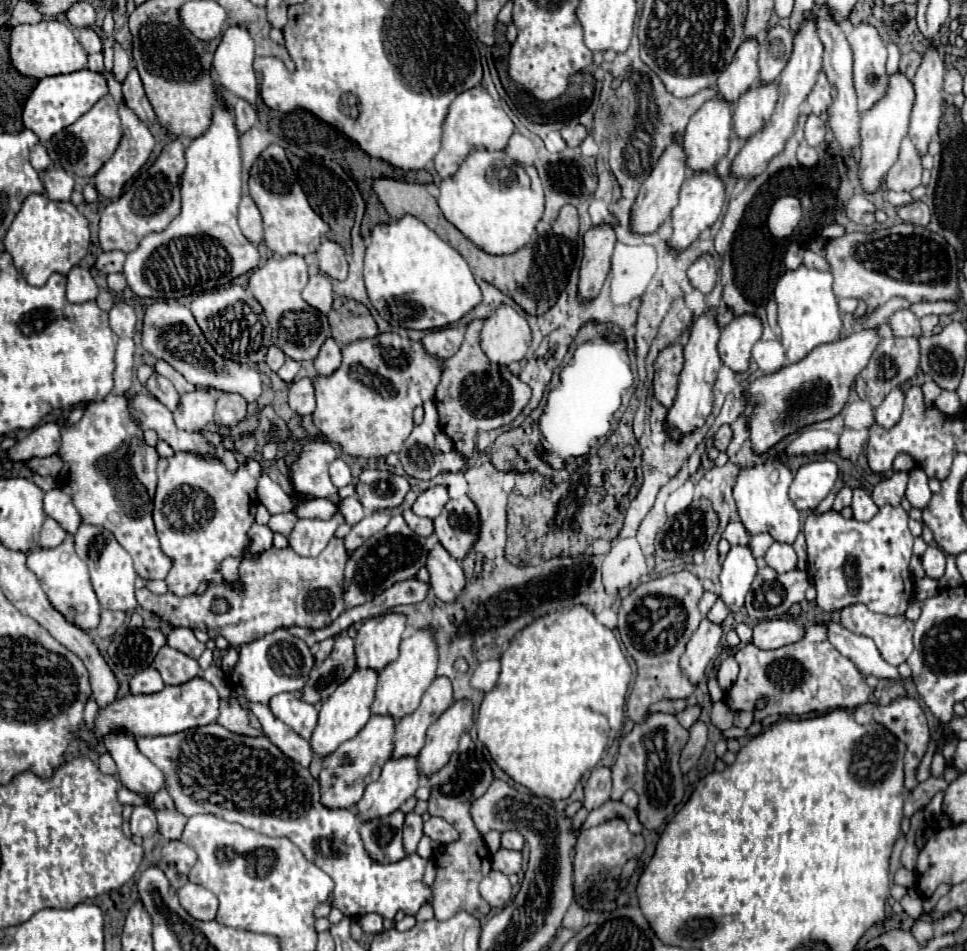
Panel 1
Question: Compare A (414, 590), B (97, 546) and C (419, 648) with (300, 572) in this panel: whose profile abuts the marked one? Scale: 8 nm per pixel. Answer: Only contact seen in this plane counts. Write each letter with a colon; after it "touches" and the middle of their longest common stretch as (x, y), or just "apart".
A: touches (337, 617)
B: touches (136, 599)
C: apart

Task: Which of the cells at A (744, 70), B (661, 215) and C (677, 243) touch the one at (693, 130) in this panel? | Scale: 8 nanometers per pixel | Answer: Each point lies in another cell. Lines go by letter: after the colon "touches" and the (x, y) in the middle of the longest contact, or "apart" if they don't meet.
A: touches (725, 100)
B: touches (684, 156)
C: touches (701, 171)

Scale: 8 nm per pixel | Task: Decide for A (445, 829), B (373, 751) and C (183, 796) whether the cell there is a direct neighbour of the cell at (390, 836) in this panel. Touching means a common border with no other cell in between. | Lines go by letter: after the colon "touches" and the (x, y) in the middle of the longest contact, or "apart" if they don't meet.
A: apart
B: apart
C: touches (371, 856)

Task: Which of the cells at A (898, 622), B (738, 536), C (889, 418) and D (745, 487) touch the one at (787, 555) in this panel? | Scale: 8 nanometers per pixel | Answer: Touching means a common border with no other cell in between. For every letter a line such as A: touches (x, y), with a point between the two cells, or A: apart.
A: apart
B: apart
C: apart
D: touches (783, 542)

